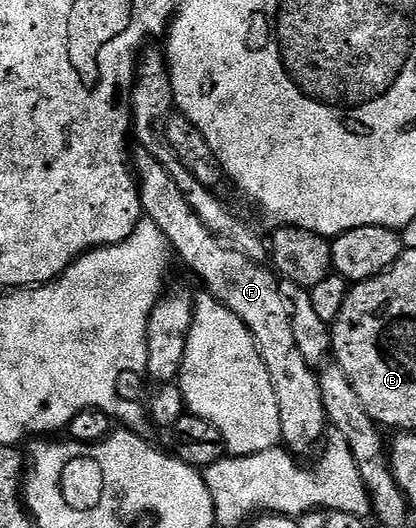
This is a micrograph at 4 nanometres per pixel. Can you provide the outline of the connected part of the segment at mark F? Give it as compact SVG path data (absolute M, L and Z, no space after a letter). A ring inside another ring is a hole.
M141 150L138 155L134 159L134 174L140 188L141 212L152 219L154 225L158 225L158 229L168 238L168 245L175 258L180 258L204 282L203 290L234 312L254 337L274 385L283 446L297 457L308 455L312 450L315 452L326 435L320 380L302 353L298 353L290 303L284 297L281 284L276 284L277 278L267 266L253 263L242 253L217 241L210 229L202 225L198 213L190 209L186 197L182 197L182 189L174 185L174 179L165 167L146 151Z

